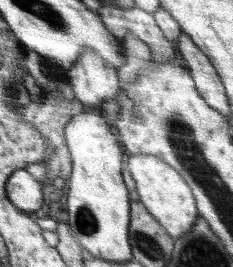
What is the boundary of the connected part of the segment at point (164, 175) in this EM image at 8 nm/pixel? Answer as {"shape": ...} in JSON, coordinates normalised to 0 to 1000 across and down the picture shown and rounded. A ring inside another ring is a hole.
{"shape":[[[554,577],[541,607],[584,678],[605,753],[627,779],[639,779],[670,824],[712,850],[730,884],[764,903],[798,876],[815,876],[850,831],[858,794],[845,734],[811,674],[755,625],[738,625],[708,596],[674,581]]]}

